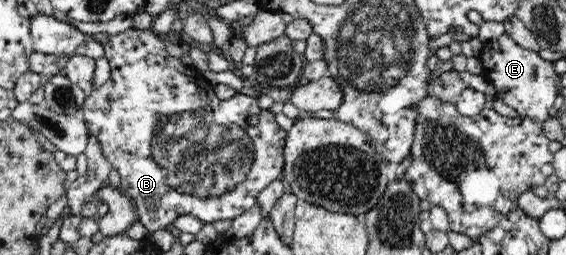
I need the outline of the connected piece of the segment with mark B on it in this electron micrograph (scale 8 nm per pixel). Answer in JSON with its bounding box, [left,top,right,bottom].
[80,27,287,234]

